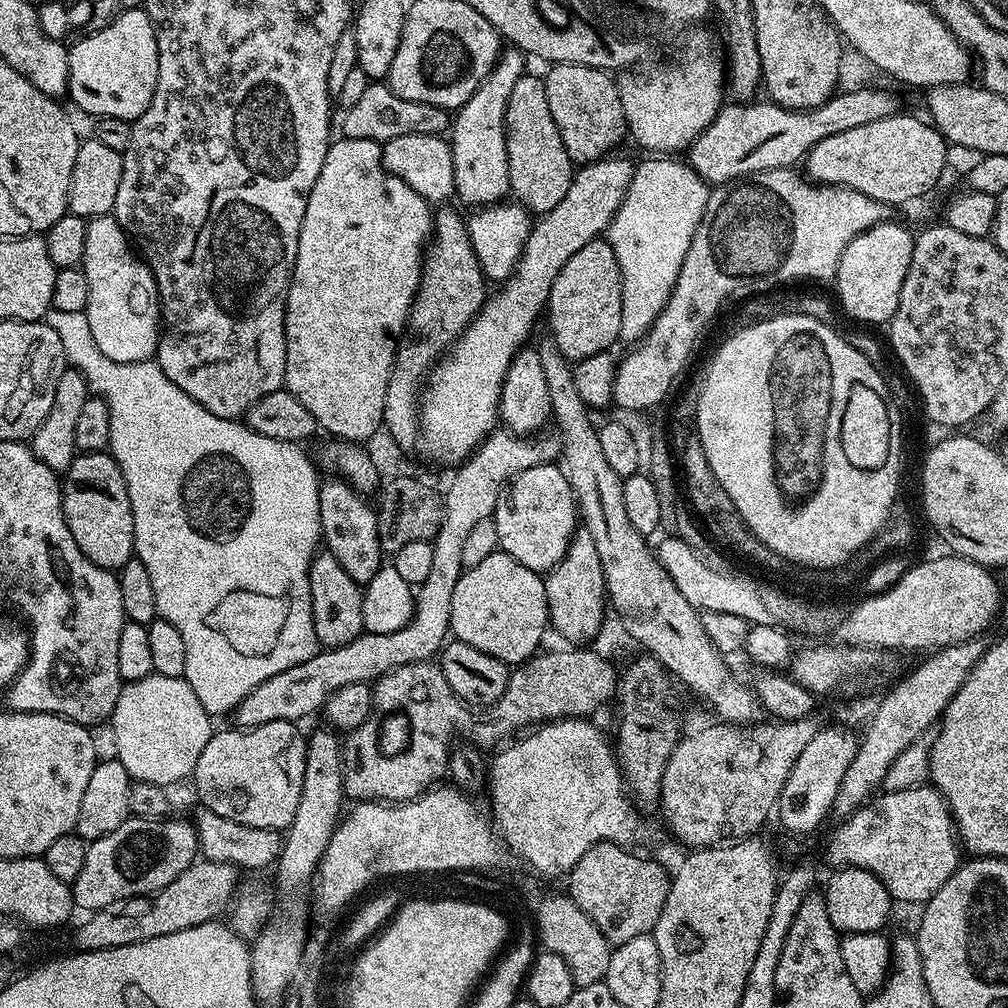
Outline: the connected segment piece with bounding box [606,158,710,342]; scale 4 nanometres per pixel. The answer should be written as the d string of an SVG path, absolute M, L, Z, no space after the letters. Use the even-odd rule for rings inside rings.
M644 158L641 164L637 163L632 169L632 181L624 195L622 206L618 206L618 210L614 214L614 218L610 222L606 239L610 247L614 250L614 258L618 258L618 266L622 274L622 330L620 331L620 340L632 340L631 342L639 342L644 339L645 334L650 330L652 324L658 318L660 311L666 306L666 302L670 298L670 294L676 285L678 274L682 270L682 262L686 258L686 250L690 250L690 242L694 238L694 230L698 230L698 222L702 222L702 214L706 210L706 202L710 191L709 185L705 184L699 174L693 170L687 163L681 162L676 158Z

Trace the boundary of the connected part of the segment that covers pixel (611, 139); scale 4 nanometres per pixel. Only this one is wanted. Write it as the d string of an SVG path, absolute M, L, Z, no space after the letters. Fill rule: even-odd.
M554 64L547 70L548 76L543 77L546 102L550 102L554 126L558 126L558 134L562 134L562 146L566 146L573 165L592 164L619 149L616 147L628 136L619 83L611 80L605 69L585 64Z

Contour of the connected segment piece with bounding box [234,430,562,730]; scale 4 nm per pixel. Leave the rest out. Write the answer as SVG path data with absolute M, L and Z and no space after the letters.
M493 430L476 447L476 451L453 471L456 473L453 474L448 489L443 489L442 492L442 526L438 526L438 534L431 541L434 550L434 570L430 570L426 582L419 585L415 593L413 614L407 626L390 634L361 633L346 646L323 649L317 652L314 658L310 658L310 662L290 666L290 670L282 670L282 674L266 678L262 686L256 686L250 694L246 694L246 698L242 698L234 713L235 727L243 730L266 726L266 722L279 720L300 722L303 716L312 716L315 712L317 715L325 701L342 686L368 684L398 666L416 664L422 660L429 661L435 657L441 651L450 632L450 605L460 573L464 571L462 549L470 530L474 530L478 522L489 519L495 513L502 489L514 477L522 474L522 470L530 470L530 466L551 464L561 459L559 435L544 435L536 434L529 438L516 436L507 430Z

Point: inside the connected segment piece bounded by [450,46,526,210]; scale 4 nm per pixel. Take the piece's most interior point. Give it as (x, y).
(481, 168)

